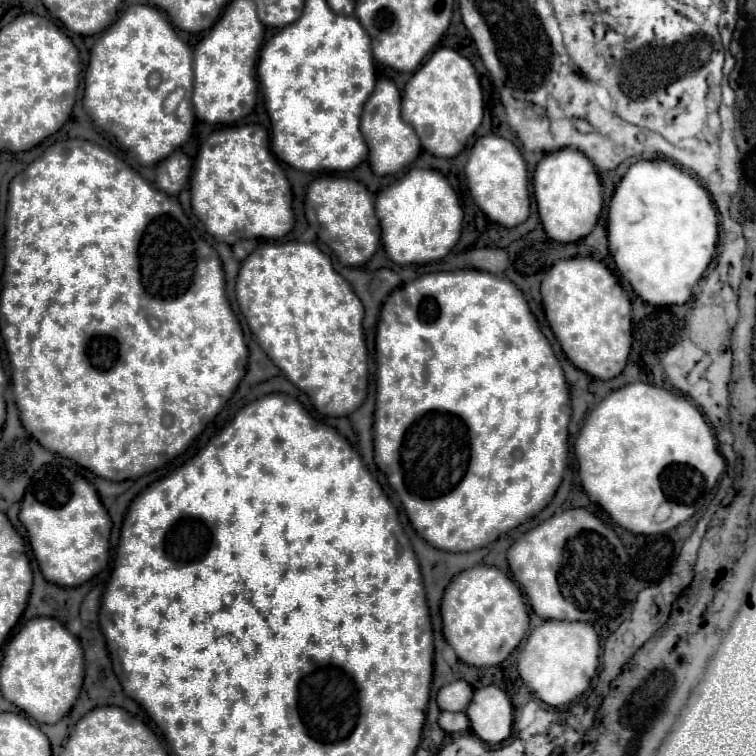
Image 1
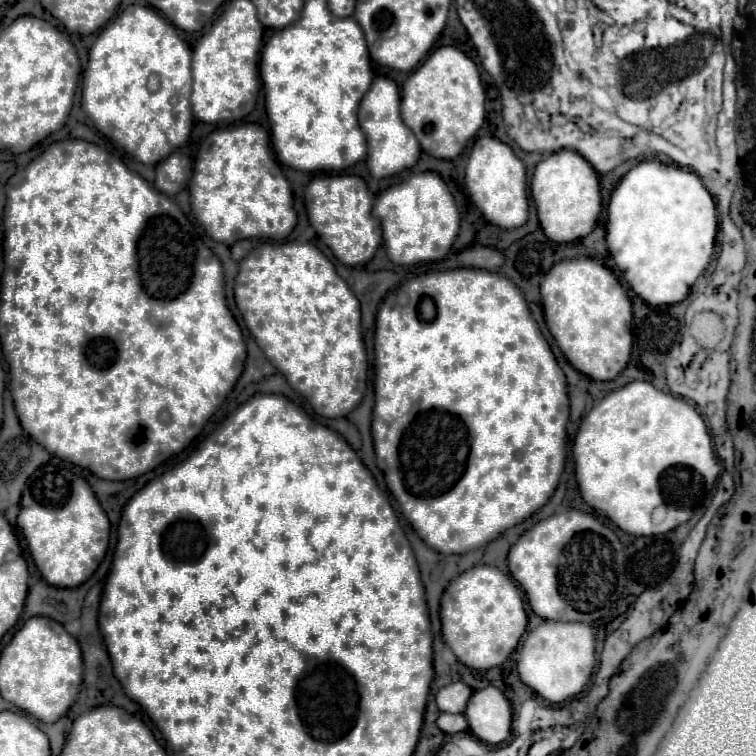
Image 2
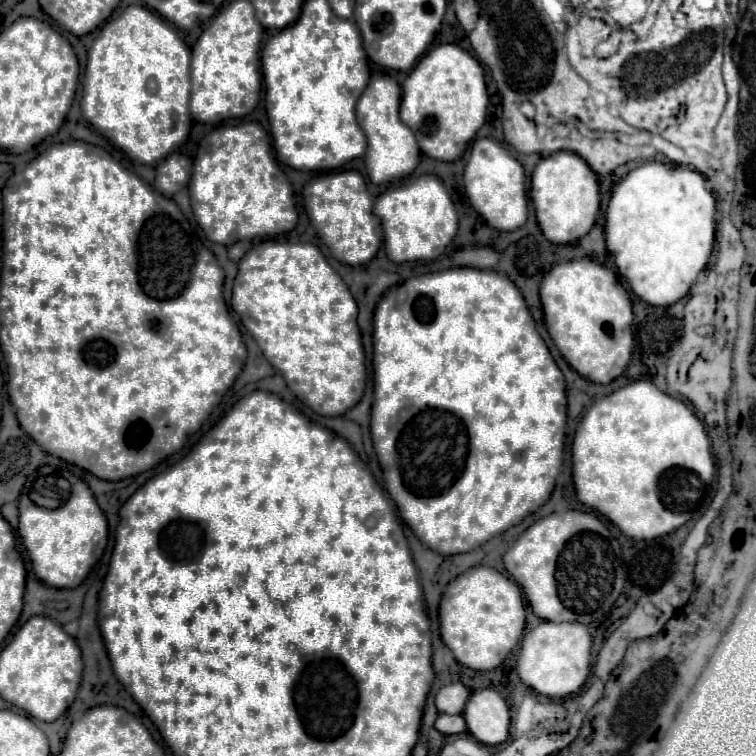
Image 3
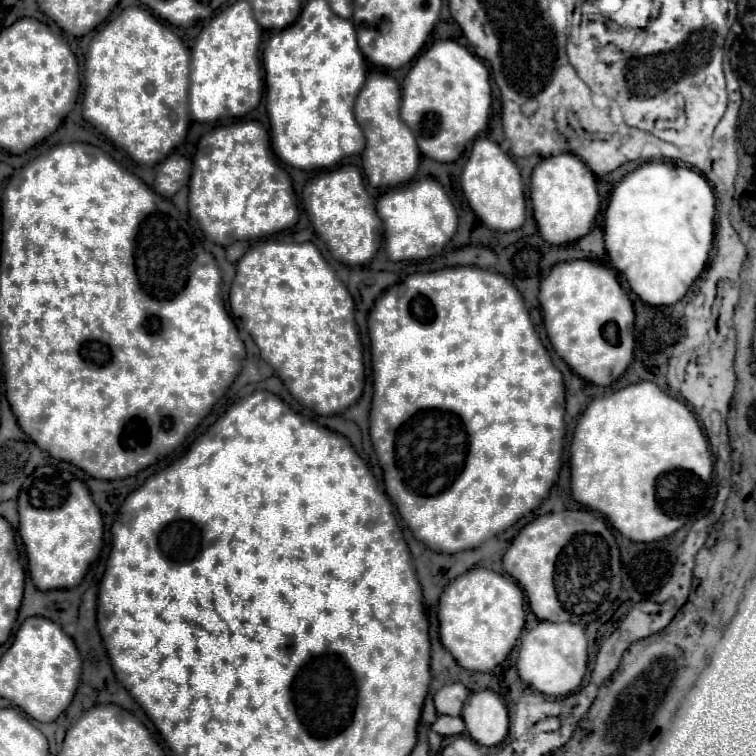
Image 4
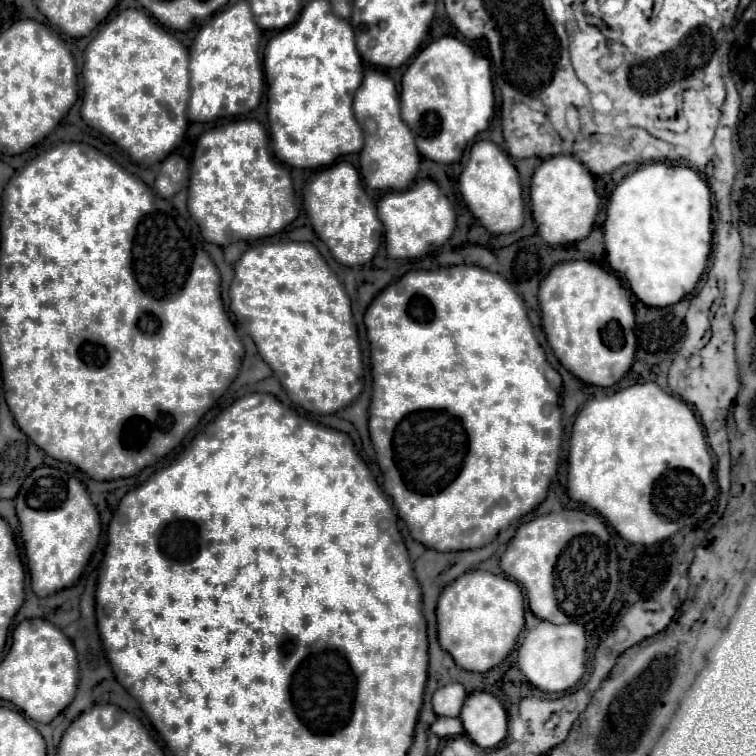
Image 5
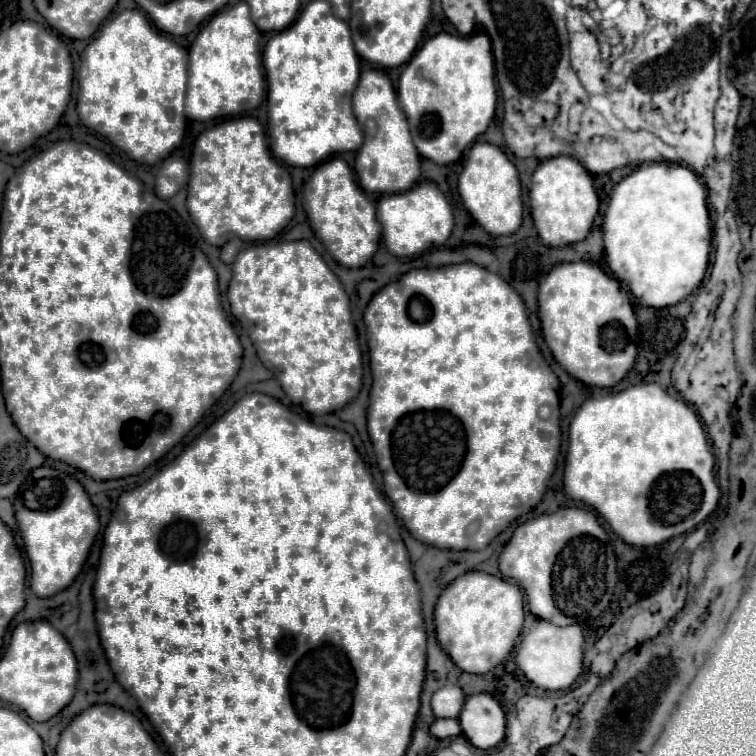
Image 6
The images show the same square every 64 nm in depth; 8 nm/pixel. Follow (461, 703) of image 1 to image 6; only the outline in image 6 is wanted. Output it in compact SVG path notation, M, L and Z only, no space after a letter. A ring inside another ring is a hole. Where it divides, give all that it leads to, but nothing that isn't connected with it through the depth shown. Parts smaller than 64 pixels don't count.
M448 684L434 692L432 696L432 712L436 718L458 718L460 708L464 706L464 692L460 686Z

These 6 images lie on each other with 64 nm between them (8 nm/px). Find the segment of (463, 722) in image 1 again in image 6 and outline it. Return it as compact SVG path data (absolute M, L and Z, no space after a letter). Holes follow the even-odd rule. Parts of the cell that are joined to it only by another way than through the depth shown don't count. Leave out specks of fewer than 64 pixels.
M440 718L430 726L430 734L436 736L436 738L456 738L456 736L462 734L462 728L460 728L458 720Z

